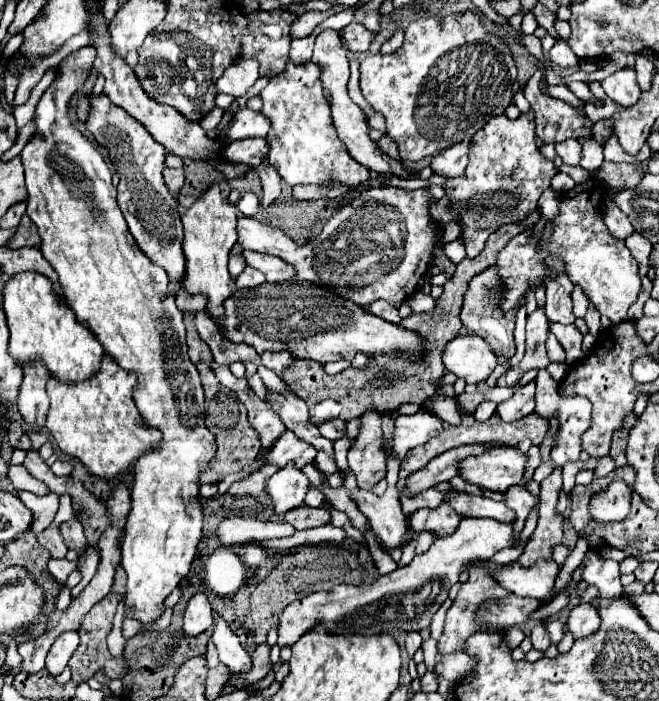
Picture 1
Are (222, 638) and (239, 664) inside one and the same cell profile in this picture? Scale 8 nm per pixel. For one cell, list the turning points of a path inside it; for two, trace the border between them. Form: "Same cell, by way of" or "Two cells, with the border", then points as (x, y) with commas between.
Same cell, by way of (236, 651)

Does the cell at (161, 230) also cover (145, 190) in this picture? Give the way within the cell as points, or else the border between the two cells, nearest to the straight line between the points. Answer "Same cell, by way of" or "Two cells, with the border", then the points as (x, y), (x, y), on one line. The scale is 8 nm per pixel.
Same cell, by way of (148, 211)

